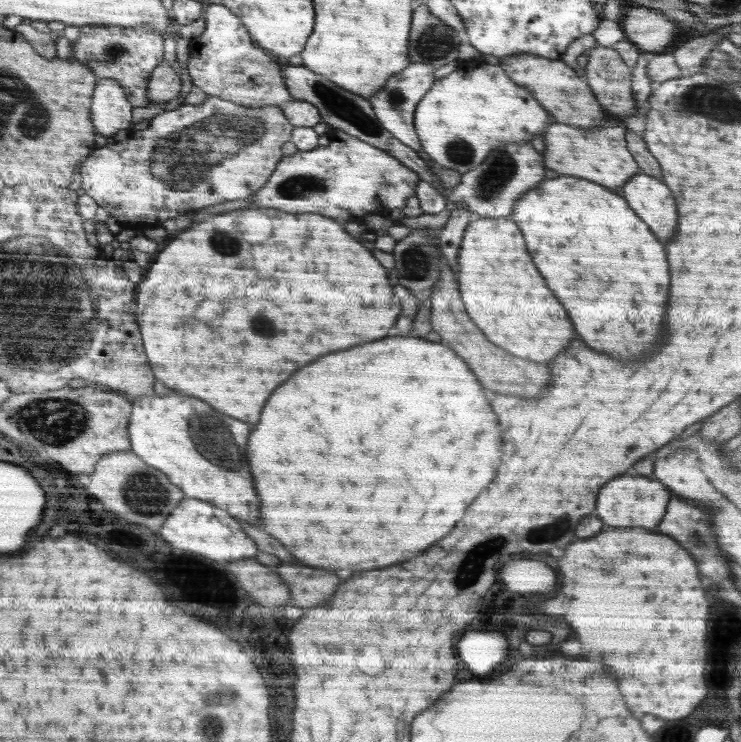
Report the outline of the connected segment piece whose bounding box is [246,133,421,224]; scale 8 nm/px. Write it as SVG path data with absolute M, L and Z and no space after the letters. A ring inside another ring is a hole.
M345 133L332 136L328 146L298 151L292 156L280 159L268 183L249 197L246 204L249 208L278 208L284 212L300 212L300 214L314 212L322 216L332 216L334 220L340 220L340 224L344 224L363 218L364 214L375 213L376 210L386 213L395 208L404 208L406 200L410 196L415 196L420 181L419 173L408 168L391 153Z

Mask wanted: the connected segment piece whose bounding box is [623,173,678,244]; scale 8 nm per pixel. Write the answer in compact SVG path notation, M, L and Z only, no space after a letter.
M647 173L633 176L626 186L623 188L623 194L628 204L632 204L632 208L636 208L640 216L644 216L646 224L652 224L652 232L656 232L656 236L660 236L664 244L672 240L672 236L676 234L678 218L676 202L668 186Z

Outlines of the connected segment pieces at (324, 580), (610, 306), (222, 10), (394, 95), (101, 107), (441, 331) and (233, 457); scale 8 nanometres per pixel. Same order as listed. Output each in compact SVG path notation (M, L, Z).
M282 564L278 566L278 573L284 576L283 581L290 589L290 604L304 610L310 606L326 604L340 584L340 578L336 574L322 568Z
M558 176L526 192L526 196L516 202L512 220L524 228L524 240L528 240L528 248L534 252L532 256L536 256L548 288L552 288L556 296L564 300L564 308L572 312L580 338L588 340L598 352L608 352L618 360L644 360L660 346L660 338L664 336L662 322L670 292L670 274L664 246L618 194L590 180Z
M205 4L202 14L205 29L204 32L195 37L196 50L189 50L187 61L188 74L195 86L198 86L207 96L218 97L222 100L244 105L247 107L265 107L265 106L283 106L292 100L291 90L288 90L286 79L284 79L284 71L282 68L272 62L266 56L265 48L258 48L252 40L250 40L247 28L243 26L243 22L231 11L231 8L223 4Z
M420 61L419 63L410 62L408 68L405 68L402 74L394 74L394 78L389 79L390 84L385 84L384 88L378 89L378 92L368 98L372 105L372 110L376 113L382 126L400 142L412 147L421 154L423 146L415 129L414 113L418 102L424 98L424 95L430 90L435 81L434 71L435 69L426 64L425 61Z
M116 79L99 81L93 103L93 121L100 134L110 139L120 130L130 130L134 105L126 96L122 83Z
M441 254L441 273L428 300L431 302L431 325L434 332L441 336L442 344L455 349L467 361L471 371L479 376L480 384L483 384L484 388L506 395L517 394L520 398L542 396L544 388L548 386L552 378L550 370L544 364L520 358L488 339L479 325L470 320L471 317L467 315L466 305L462 304L462 293L458 289L459 284L456 278L456 273Z
M168 392L168 396L143 396L134 401L130 433L133 451L168 475L188 498L205 500L232 512L236 520L260 524L260 500L248 470L246 444L252 426L218 412L204 400Z

